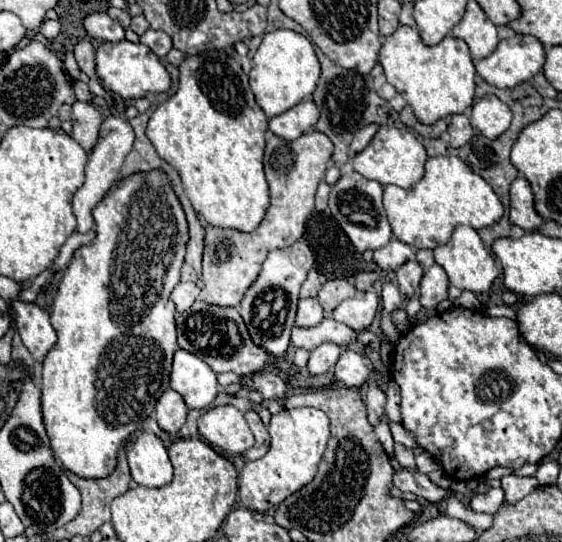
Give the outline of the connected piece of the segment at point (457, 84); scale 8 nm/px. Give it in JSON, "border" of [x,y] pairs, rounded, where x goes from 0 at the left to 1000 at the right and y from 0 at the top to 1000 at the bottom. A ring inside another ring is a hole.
{"border":[[[712,46],[687,68],[676,90],[676,116],[690,153],[722,183],[744,223],[769,231],[779,220],[826,208],[843,186],[843,120],[833,83],[811,68],[790,68],[779,83],[754,83],[740,50]]]}

